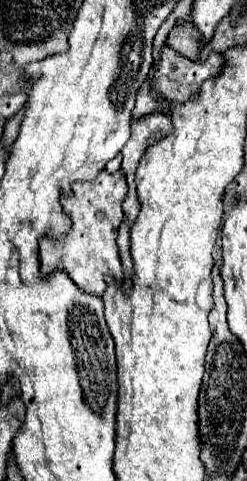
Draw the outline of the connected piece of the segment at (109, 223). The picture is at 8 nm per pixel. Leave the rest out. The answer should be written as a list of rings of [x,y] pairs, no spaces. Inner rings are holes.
[[[101,171],[93,181],[77,181],[71,185],[71,195],[63,195],[61,205],[63,213],[69,217],[71,227],[63,237],[51,239],[43,237],[39,241],[41,253],[41,269],[43,273],[51,273],[53,269],[65,269],[71,279],[85,289],[101,297],[107,289],[105,273],[111,273],[115,279],[123,277],[123,265],[117,247],[117,231],[123,223],[123,209],[121,201],[127,195],[125,173],[107,173]]]

